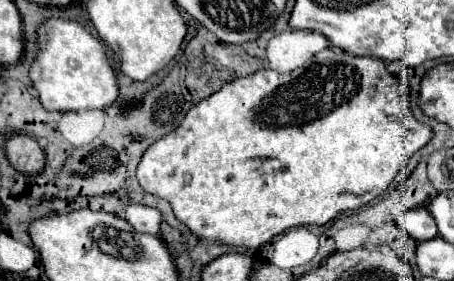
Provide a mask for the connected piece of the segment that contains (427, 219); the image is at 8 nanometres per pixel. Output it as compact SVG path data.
M416 207L416 209L408 209L400 219L398 219L400 227L416 241L426 241L428 237L436 237L438 229L434 223L434 217L430 215L430 211L426 207Z

